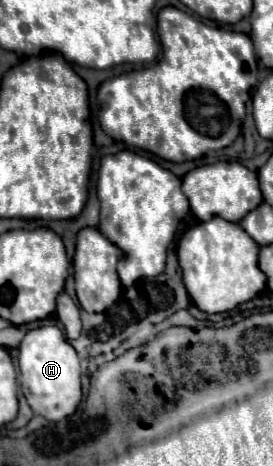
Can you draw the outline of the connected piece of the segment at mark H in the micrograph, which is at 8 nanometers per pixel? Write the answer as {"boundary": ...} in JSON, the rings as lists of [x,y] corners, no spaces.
{"boundary":[[[42,326],[30,330],[20,342],[18,366],[22,392],[34,410],[34,414],[44,416],[46,420],[58,422],[76,412],[82,400],[82,382],[80,382],[80,358],[76,350],[66,340],[64,332],[58,326]]]}

